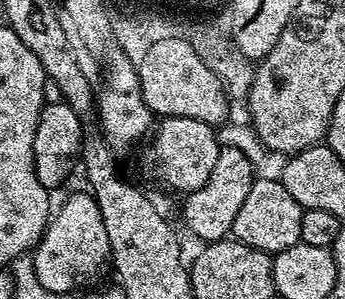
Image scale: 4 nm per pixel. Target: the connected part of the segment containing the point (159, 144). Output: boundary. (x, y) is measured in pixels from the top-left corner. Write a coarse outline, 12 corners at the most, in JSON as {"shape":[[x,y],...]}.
{"shape":[[161,117],[150,177],[184,196],[210,180],[222,149],[202,120]]}

